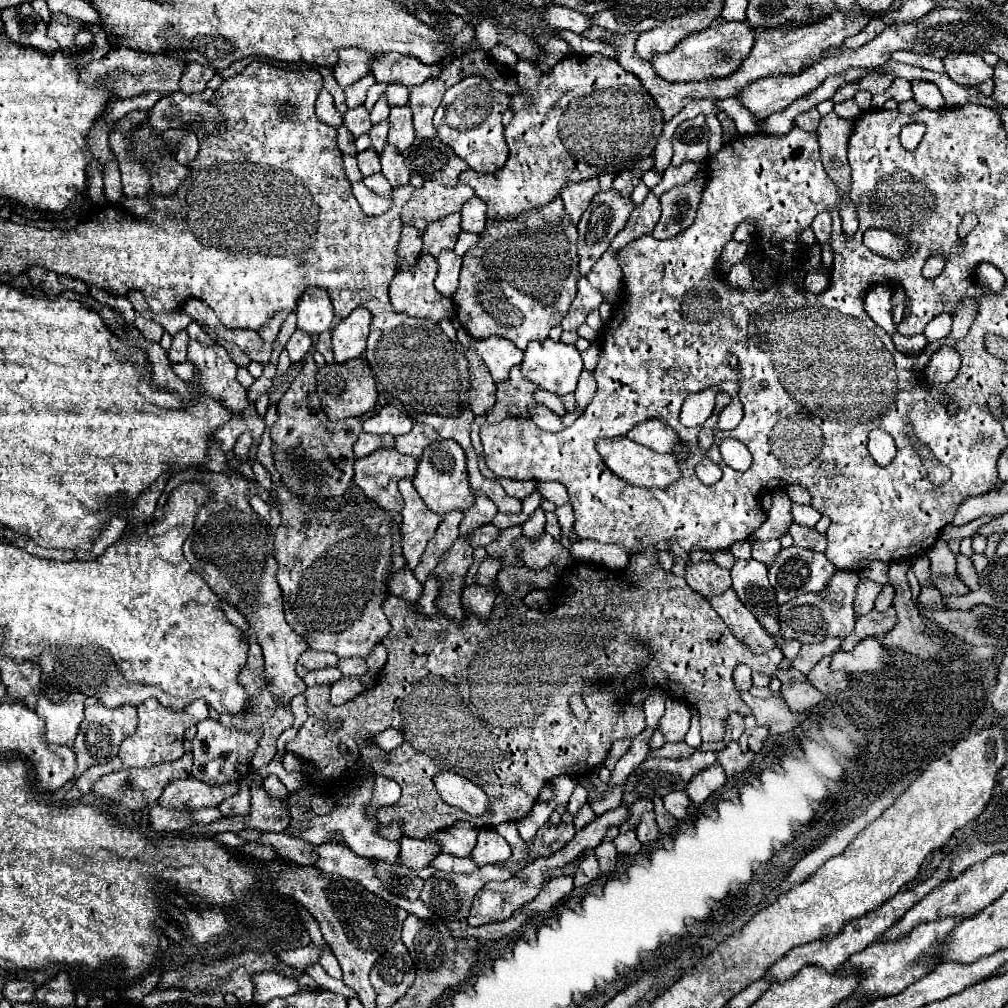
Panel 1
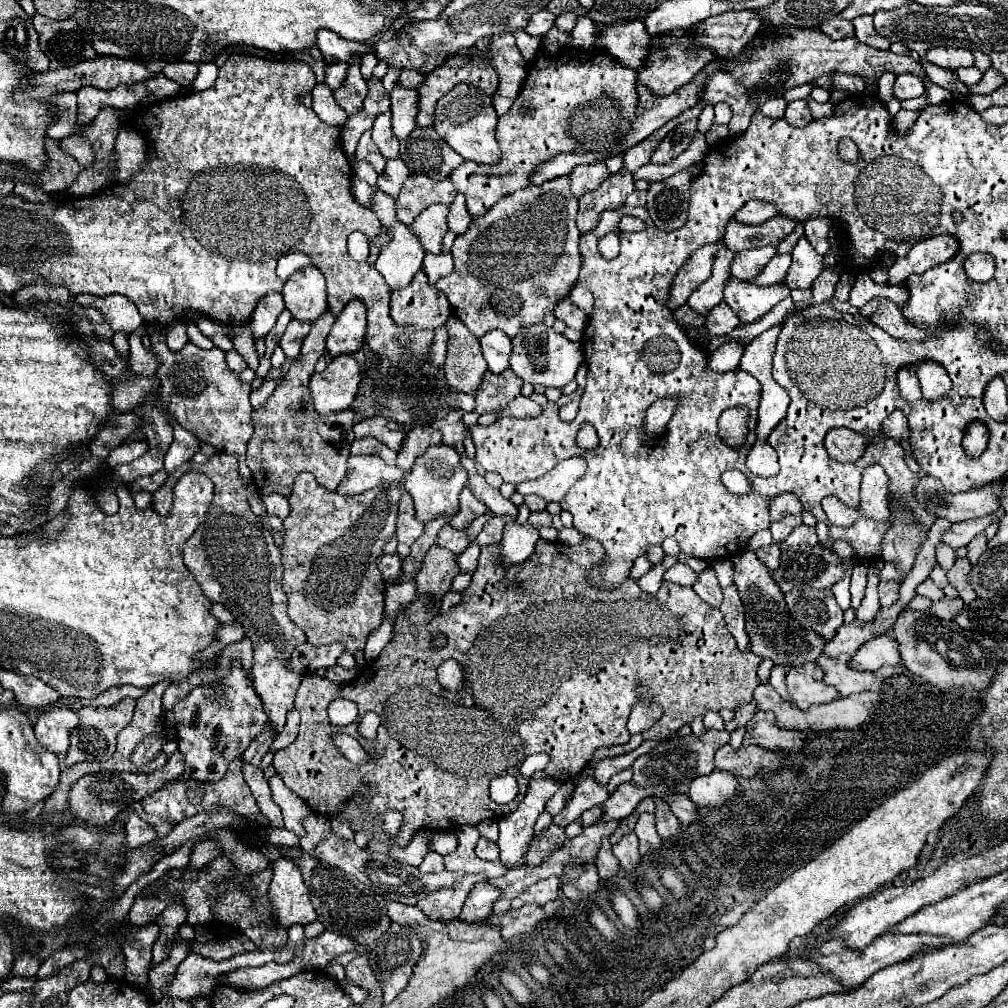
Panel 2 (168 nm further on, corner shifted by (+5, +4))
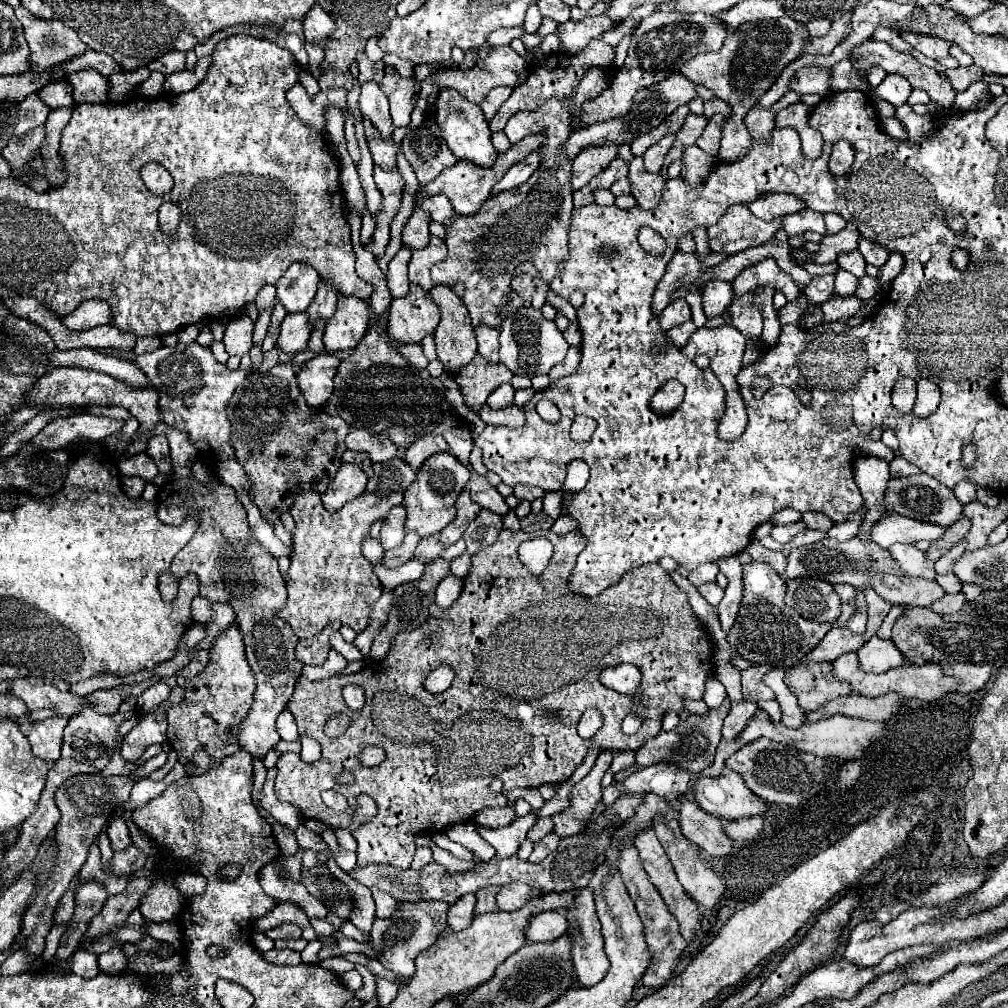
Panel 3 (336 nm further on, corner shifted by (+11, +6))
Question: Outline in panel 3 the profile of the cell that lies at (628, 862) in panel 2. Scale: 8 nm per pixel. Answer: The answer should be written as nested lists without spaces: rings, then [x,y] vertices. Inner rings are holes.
[[[631,844],[631,846],[625,846],[625,848],[621,850],[621,856],[619,856],[619,872],[621,872],[621,876],[623,876],[623,882],[625,882],[625,886],[627,886],[627,892],[629,892],[631,900],[635,902],[637,914],[639,914],[639,918],[641,918],[641,922],[643,922],[645,942],[647,942],[647,950],[649,950],[649,954],[651,954],[649,968],[647,968],[647,972],[643,974],[643,980],[641,980],[641,982],[643,982],[643,986],[653,986],[653,988],[663,986],[663,984],[669,980],[669,976],[671,976],[671,972],[673,972],[673,968],[675,968],[675,964],[677,964],[677,958],[679,958],[679,954],[683,952],[683,948],[687,946],[687,942],[685,942],[683,936],[679,934],[679,924],[677,924],[677,920],[673,918],[673,914],[667,910],[667,906],[665,906],[663,898],[659,896],[657,888],[649,882],[645,870],[643,870],[643,866],[641,866],[637,848],[635,848],[633,844]]]

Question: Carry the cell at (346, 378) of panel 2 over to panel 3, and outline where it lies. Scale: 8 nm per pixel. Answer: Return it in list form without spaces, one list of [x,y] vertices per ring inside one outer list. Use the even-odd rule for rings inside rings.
[[[319,354],[305,364],[305,368],[297,374],[299,388],[309,406],[321,408],[333,394],[335,374],[339,368],[339,358],[333,354]]]

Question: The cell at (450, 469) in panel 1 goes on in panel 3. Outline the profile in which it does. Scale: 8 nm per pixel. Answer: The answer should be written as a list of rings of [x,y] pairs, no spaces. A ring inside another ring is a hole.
[[[439,452],[423,462],[415,482],[405,492],[405,510],[409,530],[417,530],[423,538],[441,532],[455,518],[455,500],[469,482],[469,470],[449,452]]]

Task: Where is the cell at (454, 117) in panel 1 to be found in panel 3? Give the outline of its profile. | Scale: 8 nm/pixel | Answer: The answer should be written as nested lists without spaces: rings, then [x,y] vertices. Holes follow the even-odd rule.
[[[441,90],[439,98],[437,98],[437,104],[435,104],[435,120],[441,128],[441,134],[445,138],[445,142],[449,144],[451,152],[461,158],[461,160],[469,160],[481,168],[489,168],[495,158],[497,158],[497,152],[491,144],[491,132],[489,132],[489,124],[483,116],[483,110],[481,106],[473,104],[473,102],[467,102],[457,90]]]

